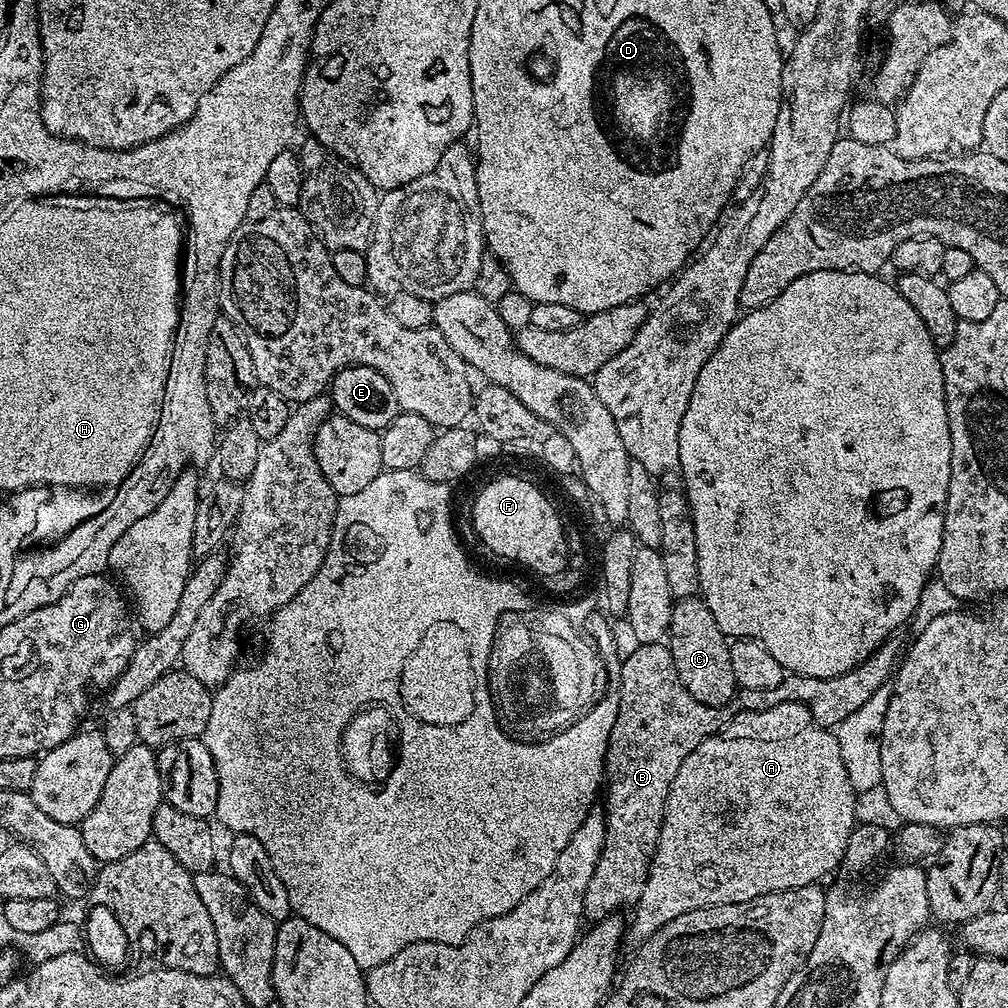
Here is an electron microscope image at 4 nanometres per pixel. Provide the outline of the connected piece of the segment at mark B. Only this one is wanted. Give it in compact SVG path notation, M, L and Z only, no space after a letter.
M667 643L636 644L633 649L633 652L629 656L627 653L620 662L618 718L614 722L614 730L610 730L608 749L604 755L606 777L606 791L602 796L602 804L604 800L602 811L606 822L604 845L594 866L590 886L586 886L584 903L585 917L592 922L624 910L620 908L627 909L635 905L648 877L651 858L656 853L656 843L662 830L670 782L674 782L674 774L678 774L678 766L682 766L686 754L695 750L708 736L715 736L734 718L731 707L711 708L702 705L686 690L685 686L682 686Z

